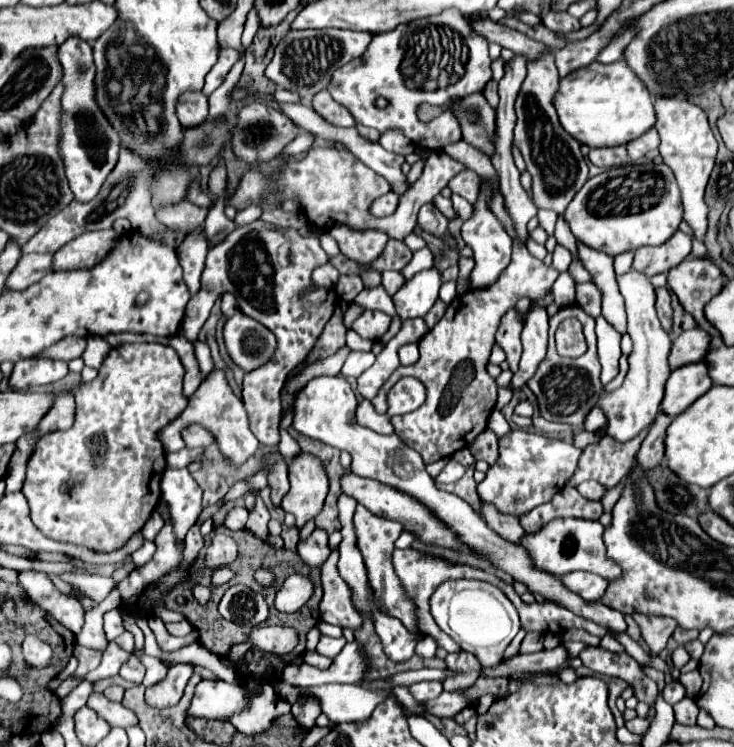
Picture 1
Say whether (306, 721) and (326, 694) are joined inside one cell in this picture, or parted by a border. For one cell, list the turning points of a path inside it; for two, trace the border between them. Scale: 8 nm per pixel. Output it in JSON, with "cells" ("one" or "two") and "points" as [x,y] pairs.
{"cells":"two","points":[[292,706],[296,702],[301,701],[302,698],[312,698],[313,701],[316,701],[317,705],[320,706],[320,712],[322,714]]}

